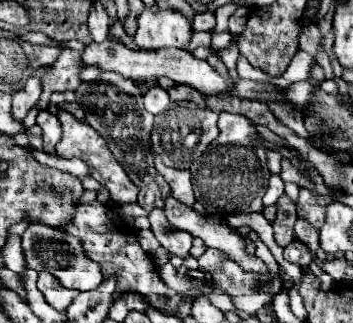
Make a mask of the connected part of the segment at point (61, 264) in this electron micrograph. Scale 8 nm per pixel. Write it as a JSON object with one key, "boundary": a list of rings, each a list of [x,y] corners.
{"boundary":[[[29,225],[21,239],[23,239],[23,255],[25,255],[29,269],[47,269],[59,279],[59,283],[63,287],[77,289],[77,291],[91,291],[101,283],[101,279],[103,279],[101,265],[97,265],[97,261],[89,259],[89,255],[81,249],[81,241],[77,241],[77,237],[73,237],[61,229]]]}

